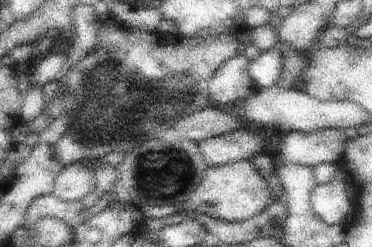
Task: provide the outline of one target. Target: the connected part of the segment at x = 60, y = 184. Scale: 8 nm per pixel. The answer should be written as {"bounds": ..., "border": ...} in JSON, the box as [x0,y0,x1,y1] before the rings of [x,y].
{"bounds":[54,161,96,201],"border":[[[78,161],[72,165],[66,165],[62,173],[54,181],[54,195],[62,201],[82,201],[88,193],[92,193],[96,187],[94,171],[86,167],[86,161]]]}

